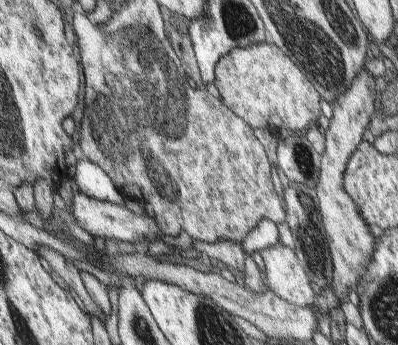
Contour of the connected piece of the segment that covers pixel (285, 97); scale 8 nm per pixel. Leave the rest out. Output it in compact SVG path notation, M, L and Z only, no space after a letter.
M256 43L256 45L248 45L248 47L234 47L232 51L228 51L226 55L222 55L216 65L213 67L213 84L220 94L223 103L231 108L240 119L244 119L246 123L252 124L252 127L264 127L282 132L300 133L306 129L306 125L310 121L316 121L320 107L318 107L318 99L320 96L313 89L312 84L302 71L278 49L273 43Z

